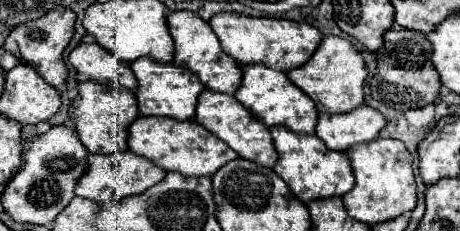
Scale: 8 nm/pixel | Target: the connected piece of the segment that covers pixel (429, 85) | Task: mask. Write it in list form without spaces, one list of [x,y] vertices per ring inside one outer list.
[[[389,30],[385,34],[385,46],[379,52],[377,74],[369,80],[371,96],[375,100],[385,102],[393,110],[409,110],[409,108],[425,108],[433,104],[439,96],[441,82],[439,74],[431,62],[433,46],[421,32],[411,30]]]

